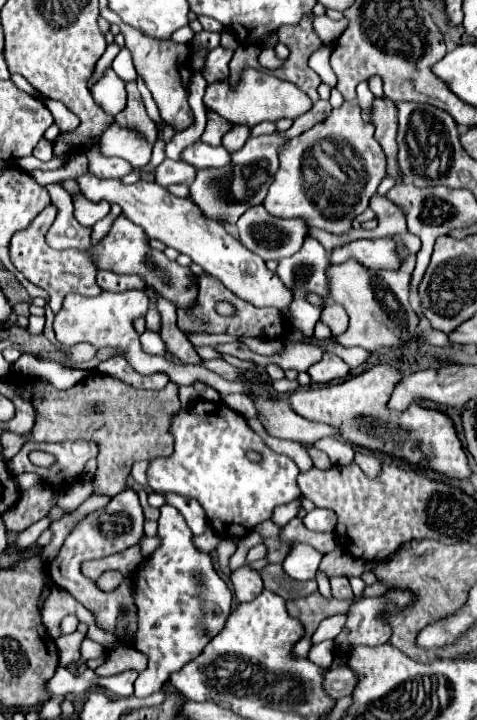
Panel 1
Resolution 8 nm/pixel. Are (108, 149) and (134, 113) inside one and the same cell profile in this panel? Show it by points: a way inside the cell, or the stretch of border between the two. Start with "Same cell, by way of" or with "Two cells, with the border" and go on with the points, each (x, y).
Two cells, with the border (114, 119), (122, 127), (140, 131), (153, 144)

